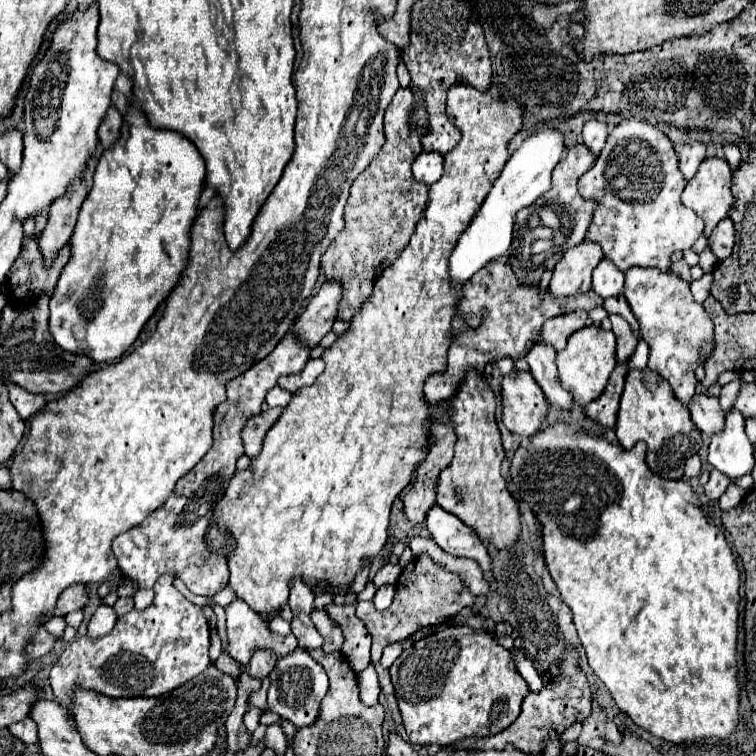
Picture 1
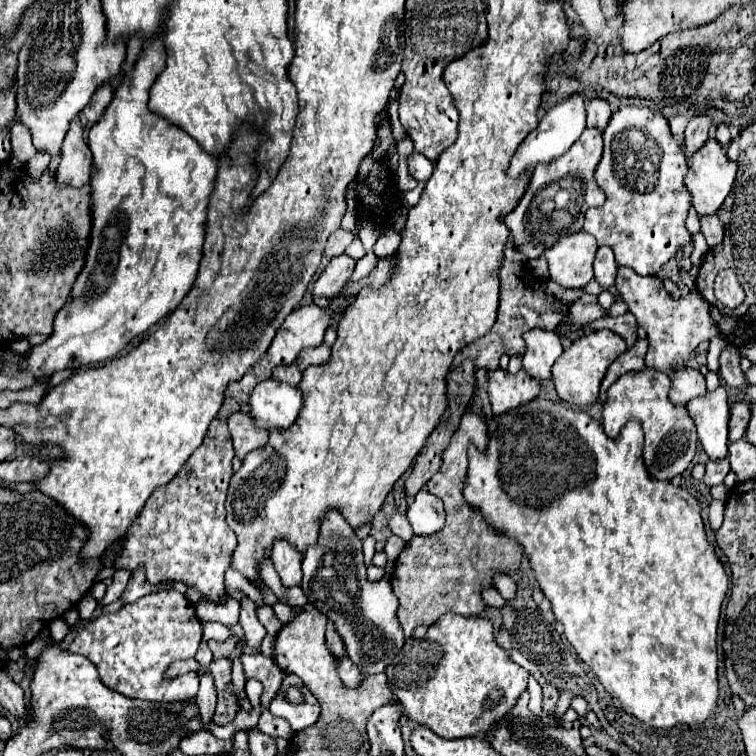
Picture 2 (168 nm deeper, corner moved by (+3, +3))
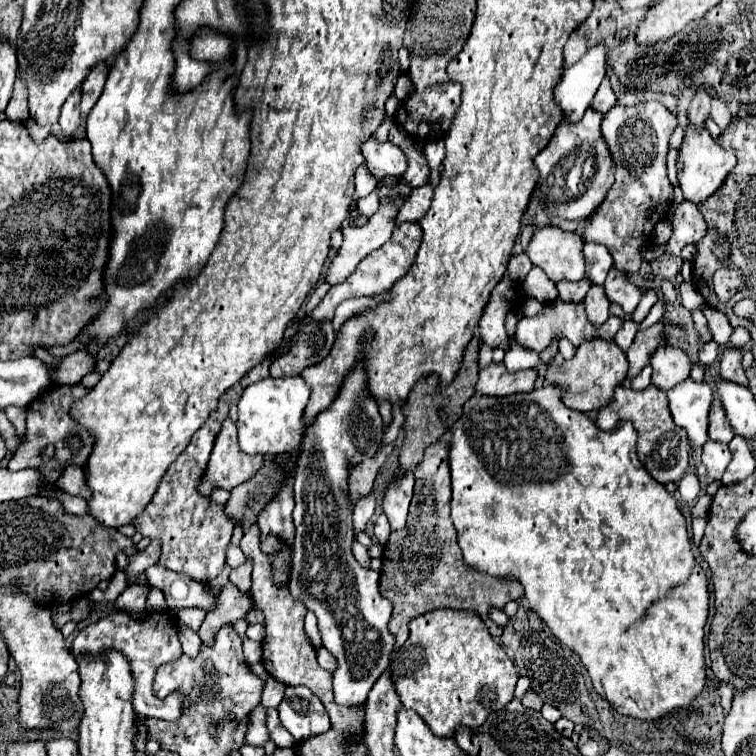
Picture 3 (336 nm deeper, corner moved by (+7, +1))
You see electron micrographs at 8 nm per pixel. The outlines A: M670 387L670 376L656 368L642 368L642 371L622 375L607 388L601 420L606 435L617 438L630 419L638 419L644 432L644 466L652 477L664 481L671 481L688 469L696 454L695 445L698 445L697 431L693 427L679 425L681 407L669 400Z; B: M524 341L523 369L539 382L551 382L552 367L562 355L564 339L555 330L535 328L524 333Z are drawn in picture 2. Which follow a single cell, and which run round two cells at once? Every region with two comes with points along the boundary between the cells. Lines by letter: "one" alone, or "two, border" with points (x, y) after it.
A: one
B: one

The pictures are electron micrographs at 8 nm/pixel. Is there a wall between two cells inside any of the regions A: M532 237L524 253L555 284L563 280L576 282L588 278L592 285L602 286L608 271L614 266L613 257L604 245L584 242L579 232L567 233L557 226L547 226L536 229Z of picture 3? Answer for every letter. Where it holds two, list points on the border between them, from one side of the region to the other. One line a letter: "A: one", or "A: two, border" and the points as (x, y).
A: two, border (584, 242), (582, 253), (585, 261), (586, 277)

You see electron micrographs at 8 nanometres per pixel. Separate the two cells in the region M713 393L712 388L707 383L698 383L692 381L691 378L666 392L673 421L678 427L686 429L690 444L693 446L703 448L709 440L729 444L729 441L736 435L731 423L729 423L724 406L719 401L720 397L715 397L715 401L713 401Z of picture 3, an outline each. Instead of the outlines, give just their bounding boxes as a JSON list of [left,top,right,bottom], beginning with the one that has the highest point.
[[666,378,714,448],[709,397,736,444]]

